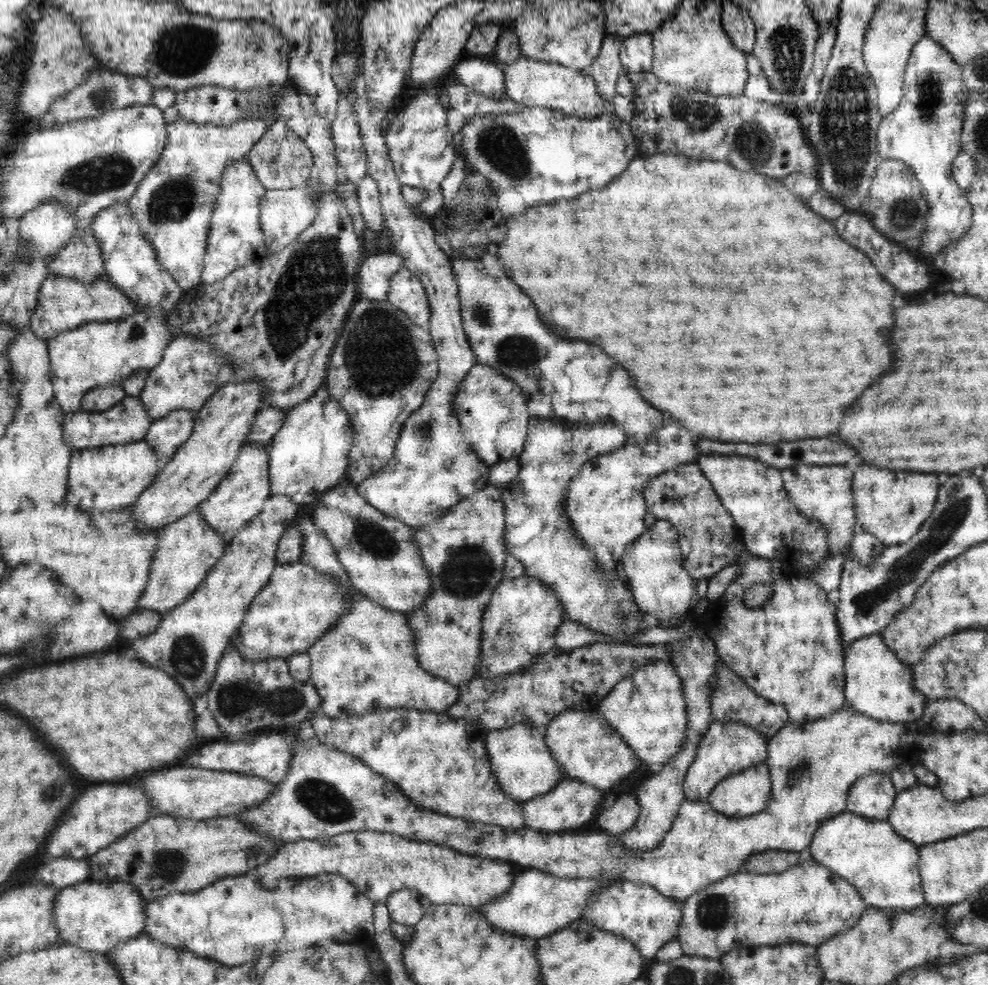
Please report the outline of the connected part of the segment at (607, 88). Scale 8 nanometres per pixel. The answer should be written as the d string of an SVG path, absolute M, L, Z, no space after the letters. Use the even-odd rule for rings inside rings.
M607 32L600 52L587 70L595 78L596 88L604 101L612 102L617 95L618 77L624 70L619 57L622 43L622 38Z

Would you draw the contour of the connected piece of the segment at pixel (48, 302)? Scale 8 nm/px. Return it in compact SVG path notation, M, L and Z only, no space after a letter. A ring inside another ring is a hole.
M51 272L40 288L38 302L29 320L28 328L38 338L47 340L86 323L115 321L135 313L130 297L117 290L107 274L93 281L89 284Z

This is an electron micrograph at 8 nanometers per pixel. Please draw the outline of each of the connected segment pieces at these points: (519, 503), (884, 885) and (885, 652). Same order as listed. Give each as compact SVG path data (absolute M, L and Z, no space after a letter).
M530 416L529 430L519 456L520 470L514 480L502 488L505 514L503 539L506 551L524 565L526 575L538 578L550 586L560 598L564 614L568 619L583 624L594 632L617 638L618 642L624 638L630 640L641 634L643 630L640 629L640 624L645 620L642 617L643 612L637 605L633 593L630 593L629 583L616 573L606 573L600 569L596 555L582 543L582 539L576 535L574 527L570 524L570 519L564 511L564 502L568 495L568 484L578 474L581 466L599 454L624 446L626 439L626 431L610 421L582 427L579 423L572 425L564 421Z
M846 811L824 821L807 854L858 889L868 907L912 910L925 903L919 869L919 847L899 835L888 821Z
M881 633L849 642L844 651L845 703L877 721L908 724L924 715L927 698L914 687L912 669L884 642Z

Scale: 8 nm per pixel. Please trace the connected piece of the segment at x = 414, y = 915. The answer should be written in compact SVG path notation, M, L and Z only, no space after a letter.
M396 890L385 900L390 918L398 924L415 926L432 906L428 898L416 890Z

